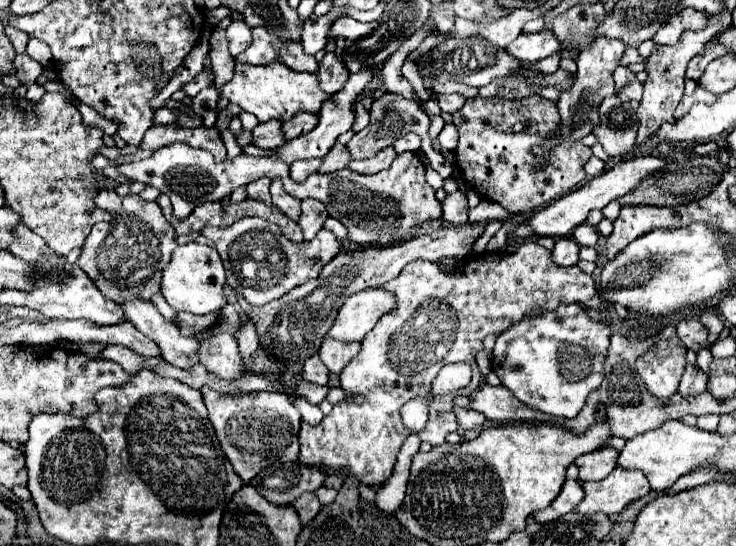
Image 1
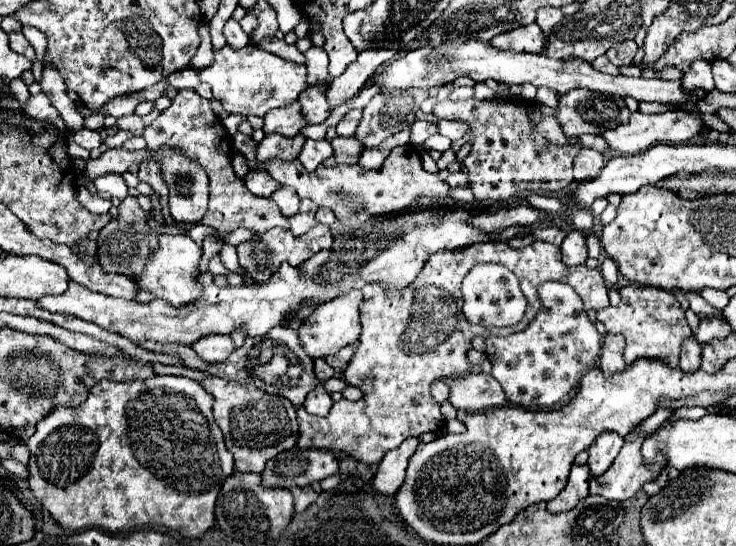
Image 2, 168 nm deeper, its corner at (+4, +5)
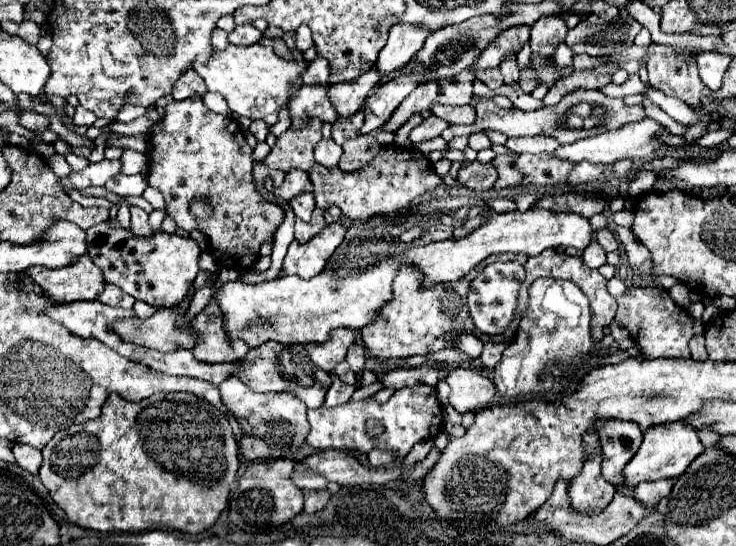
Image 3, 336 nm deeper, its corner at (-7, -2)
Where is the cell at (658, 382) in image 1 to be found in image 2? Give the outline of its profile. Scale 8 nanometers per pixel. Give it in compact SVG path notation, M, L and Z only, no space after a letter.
M623 286L619 290L621 302L617 306L607 306L597 312L597 320L601 320L611 334L625 336L625 364L631 364L639 356L647 358L661 358L663 362L671 364L673 368L679 364L679 348L681 342L691 334L691 328L685 320L685 312L681 310L677 298L661 288L655 286Z

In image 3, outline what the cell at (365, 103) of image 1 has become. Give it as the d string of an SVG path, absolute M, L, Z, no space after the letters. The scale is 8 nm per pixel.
M358 111L356 115L348 117L348 119L338 119L334 125L332 125L332 139L342 145L346 139L352 139L356 135L360 135L360 127L364 123L364 113Z

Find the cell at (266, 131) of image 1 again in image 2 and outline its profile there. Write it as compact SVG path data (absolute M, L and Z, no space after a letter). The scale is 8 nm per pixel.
M293 102L289 106L283 106L283 108L275 108L273 112L269 112L265 116L265 126L263 126L263 132L265 134L271 134L271 132L277 132L277 134L283 134L287 138L293 138L301 132L301 128L307 126L307 120L301 112L301 104L299 102Z

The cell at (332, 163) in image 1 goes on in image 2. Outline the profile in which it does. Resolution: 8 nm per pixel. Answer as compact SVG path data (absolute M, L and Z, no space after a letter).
M335 136L331 140L335 156L331 156L329 160L325 160L325 166L333 166L333 164L357 164L359 156L363 152L363 144L351 136L351 138L343 138L343 136Z

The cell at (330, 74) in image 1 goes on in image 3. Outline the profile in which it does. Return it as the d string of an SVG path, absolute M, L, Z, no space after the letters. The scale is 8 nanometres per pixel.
M318 55L318 57L310 63L310 67L306 69L302 81L304 81L306 85L308 85L308 83L310 83L310 85L314 85L314 83L326 85L326 83L328 83L328 75L330 75L330 71L328 71L328 61Z

